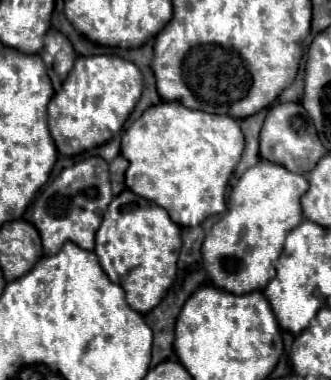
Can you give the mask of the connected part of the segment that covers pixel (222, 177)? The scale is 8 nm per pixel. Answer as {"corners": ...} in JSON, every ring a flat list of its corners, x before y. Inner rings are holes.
{"corners":[[179,101,149,107,123,133,121,155,129,161,127,187,171,213,181,227,195,227,207,217,225,211,225,189,243,153,243,133,229,115,211,115,187,109]]}

